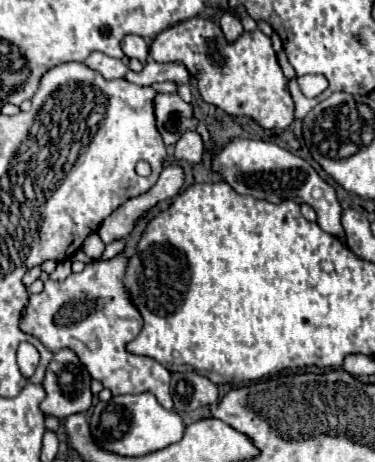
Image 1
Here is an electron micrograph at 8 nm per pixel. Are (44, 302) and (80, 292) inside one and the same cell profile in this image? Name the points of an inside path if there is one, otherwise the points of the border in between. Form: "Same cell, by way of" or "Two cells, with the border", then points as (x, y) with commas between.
Same cell, by way of (62, 296)

